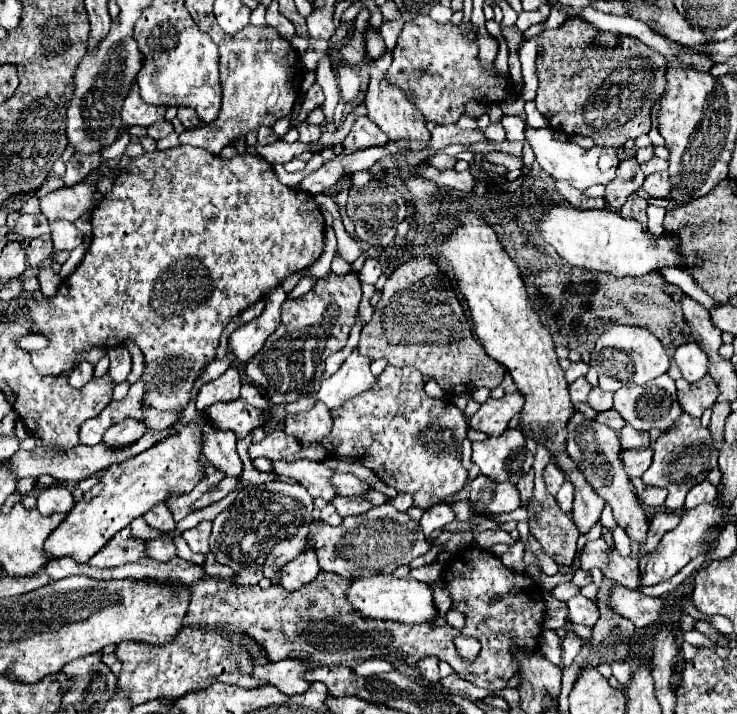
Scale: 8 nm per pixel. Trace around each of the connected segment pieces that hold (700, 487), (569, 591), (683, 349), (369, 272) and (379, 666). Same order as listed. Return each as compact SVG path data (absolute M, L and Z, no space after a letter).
M702 481L702 483L698 483L696 487L692 487L692 489L688 491L684 505L686 505L686 509L692 509L692 507L698 507L698 505L702 505L702 503L714 501L716 495L718 495L716 487L714 487L710 481Z
M562 583L562 585L558 585L556 589L552 589L552 591L550 591L550 595L552 595L552 597L556 597L556 599L560 599L560 601L568 601L568 599L570 599L570 597L574 597L578 591L580 591L580 589L578 589L578 587L574 587L572 583Z
M696 343L680 345L674 353L674 363L682 371L682 377L686 381L698 381L708 371L708 357Z
M366 259L366 263L364 263L364 267L362 267L362 271L360 271L360 281L362 283L370 283L370 285L374 285L376 281L378 281L378 277L382 275L382 267L380 267L380 263L376 261L376 259Z
M368 659L368 661L362 661L362 663L354 663L352 665L354 673L358 673L360 677L372 677L372 675L380 675L380 673L388 673L392 671L394 667L384 661L384 659Z

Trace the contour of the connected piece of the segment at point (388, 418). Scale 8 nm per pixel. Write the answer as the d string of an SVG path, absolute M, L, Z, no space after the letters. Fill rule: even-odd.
M388 365L366 393L360 393L338 409L332 409L332 419L334 427L330 435L322 441L328 455L346 455L358 459L362 465L372 469L376 477L388 487L396 489L398 493L410 493L414 497L414 505L420 509L430 509L444 497L458 493L468 481L468 471L462 467L460 461L460 445L468 431L464 423L464 413L456 411L452 399L428 397L424 393L422 373L418 373L418 369L414 367Z

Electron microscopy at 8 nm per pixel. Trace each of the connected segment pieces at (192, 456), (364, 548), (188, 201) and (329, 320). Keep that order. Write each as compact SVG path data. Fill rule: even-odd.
M180 425L176 429L176 433L140 455L118 465L110 465L100 477L100 483L82 495L66 519L46 539L46 553L52 557L72 557L78 563L88 563L88 559L98 553L110 537L128 527L136 517L142 517L158 503L166 503L170 497L190 493L204 477L200 463L202 425Z
M390 503L372 507L360 517L346 517L338 527L326 525L322 521L312 523L308 543L316 551L322 571L330 571L352 581L376 573L388 575L400 565L410 565L412 559L428 553L430 549L420 525L412 521L408 513L398 511Z
M178 145L168 151L144 153L140 159L132 161L130 169L122 171L122 175L116 179L112 191L106 193L104 199L100 201L100 205L92 211L92 243L90 243L88 253L82 259L82 263L76 267L76 271L70 275L70 279L64 281L66 291L62 291L62 285L60 285L58 293L52 299L44 299L44 301L36 301L32 297L24 299L24 303L30 311L30 317L36 325L36 331L40 335L48 337L48 347L30 353L32 363L38 369L38 373L42 373L42 375L68 375L78 365L76 355L90 351L92 347L110 349L110 347L118 347L126 341L134 341L140 347L140 351L144 353L144 365L146 365L144 373L140 377L140 381L144 381L144 385L146 385L146 393L142 399L142 411L144 411L142 423L146 425L146 429L152 429L156 433L162 429L174 427L178 423L178 409L182 409L182 405L186 405L186 401L190 401L190 389L194 387L194 381L202 375L202 369L206 369L206 365L216 359L216 347L220 345L220 335L226 329L226 325L230 323L230 319L240 315L242 311L246 311L256 301L268 297L268 293L274 287L278 287L288 275L308 269L324 251L324 229L326 229L324 217L322 217L322 211L318 209L314 197L310 193L302 193L300 189L282 185L274 173L274 167L256 155L244 153L244 155L232 157L232 159L222 159L218 155L206 153L204 149L190 147L190 145Z
M330 273L328 277L318 279L304 297L284 301L280 327L268 337L262 351L246 365L248 377L266 389L270 403L292 403L312 391L314 381L324 373L326 357L346 345L360 297L360 281L354 273L342 277Z

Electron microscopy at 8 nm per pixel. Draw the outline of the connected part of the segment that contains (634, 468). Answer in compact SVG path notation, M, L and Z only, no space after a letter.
M626 449L622 455L622 461L626 465L626 473L630 479L634 477L642 477L642 473L650 467L652 463L652 449Z

